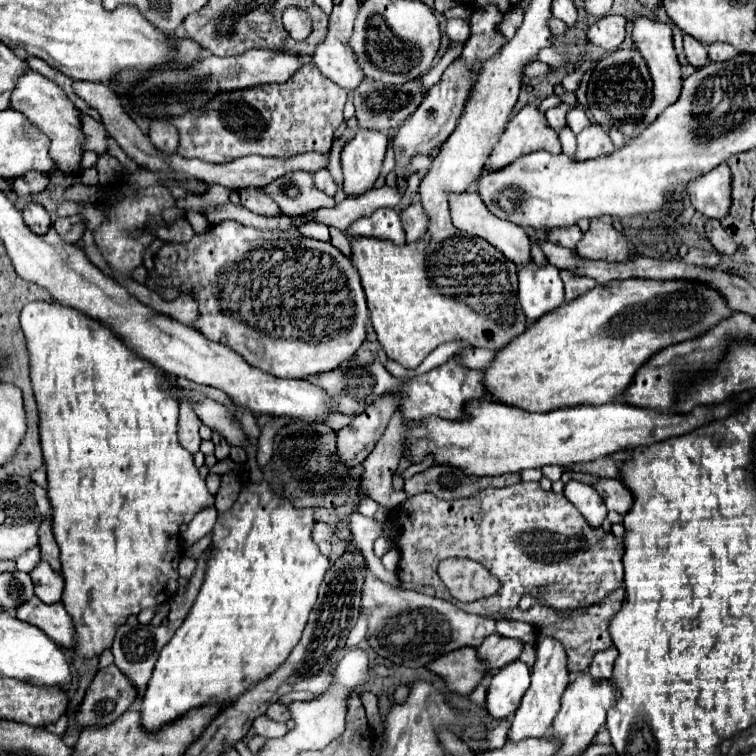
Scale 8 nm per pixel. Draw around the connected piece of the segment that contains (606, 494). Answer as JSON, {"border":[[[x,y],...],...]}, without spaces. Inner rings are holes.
{"border":[[[602,478],[594,484],[594,488],[602,496],[606,508],[618,512],[620,516],[628,514],[628,510],[634,504],[632,492],[624,486],[624,482],[620,478]]]}

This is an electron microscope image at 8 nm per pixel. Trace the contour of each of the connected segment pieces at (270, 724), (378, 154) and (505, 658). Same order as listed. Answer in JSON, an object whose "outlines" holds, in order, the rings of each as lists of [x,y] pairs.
{"outlines":[[[[260,716],[252,722],[252,730],[254,730],[254,734],[264,736],[264,738],[278,738],[278,736],[284,736],[288,728],[286,728],[286,724],[278,724],[274,720],[268,720],[266,716]]],[[[358,128],[356,136],[342,150],[344,192],[360,196],[376,182],[388,148],[388,134]]],[[[490,634],[478,648],[478,656],[488,662],[488,670],[494,672],[512,660],[516,660],[524,650],[524,642],[518,638],[506,638],[500,634]]]]}

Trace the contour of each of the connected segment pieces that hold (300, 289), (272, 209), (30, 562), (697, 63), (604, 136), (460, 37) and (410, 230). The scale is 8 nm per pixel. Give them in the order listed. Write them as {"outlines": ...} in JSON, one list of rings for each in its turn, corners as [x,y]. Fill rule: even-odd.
{"outlines":[[[[222,220],[220,224],[212,226],[210,232],[200,234],[200,236],[196,234],[186,244],[166,244],[156,254],[154,264],[156,264],[156,272],[150,274],[148,288],[154,288],[154,286],[174,286],[174,288],[182,288],[182,292],[186,292],[186,294],[192,294],[194,300],[198,300],[198,304],[200,304],[200,318],[196,322],[196,328],[208,340],[226,344],[236,354],[244,356],[244,360],[248,360],[248,364],[252,364],[252,366],[256,366],[256,368],[260,368],[260,370],[264,370],[264,372],[268,372],[272,376],[280,376],[280,378],[308,378],[308,376],[314,376],[314,374],[336,370],[344,362],[352,360],[352,356],[358,352],[358,348],[366,340],[366,322],[368,322],[370,314],[368,314],[368,308],[366,308],[366,298],[364,298],[364,290],[362,290],[362,284],[360,284],[358,270],[352,266],[352,260],[348,256],[344,256],[338,248],[334,248],[330,242],[320,242],[320,240],[304,238],[296,230],[290,230],[290,232],[268,232],[268,230],[256,230],[256,228],[244,226],[244,224],[234,222],[234,220]]],[[[244,188],[238,194],[240,194],[242,206],[254,214],[260,214],[260,216],[278,216],[280,214],[280,208],[276,206],[276,202],[270,196],[258,192],[258,188]]],[[[32,548],[24,556],[20,556],[20,560],[16,560],[16,568],[20,572],[32,572],[38,562],[40,562],[40,550],[38,548]]],[[[684,34],[682,40],[684,40],[686,60],[688,60],[694,68],[704,66],[704,64],[708,62],[708,52],[706,52],[706,48],[704,48],[696,38],[692,38],[692,36],[688,36],[688,34]]],[[[592,124],[592,126],[584,128],[576,138],[578,138],[578,148],[576,148],[574,158],[578,158],[578,160],[608,156],[616,150],[608,132],[598,124]]],[[[448,20],[446,22],[446,36],[450,38],[450,42],[468,40],[468,22],[464,22],[464,20]]],[[[420,202],[410,204],[408,208],[404,208],[400,212],[400,218],[402,218],[404,230],[406,230],[406,242],[416,242],[426,234],[430,220],[428,220],[428,214],[424,212]]]]}

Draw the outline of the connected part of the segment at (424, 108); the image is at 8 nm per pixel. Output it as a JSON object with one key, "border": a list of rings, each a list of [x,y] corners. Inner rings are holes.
{"border":[[[460,58],[454,60],[442,74],[440,82],[428,90],[424,102],[416,108],[416,112],[400,124],[394,136],[394,160],[396,160],[398,176],[402,176],[410,168],[410,162],[414,156],[418,154],[432,156],[442,146],[442,142],[452,134],[452,130],[456,128],[458,116],[464,110],[464,104],[468,100],[468,94],[470,94],[470,88],[474,84],[474,76],[478,70],[480,70],[480,64],[466,66]]]}

